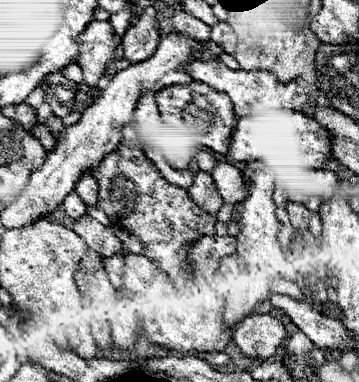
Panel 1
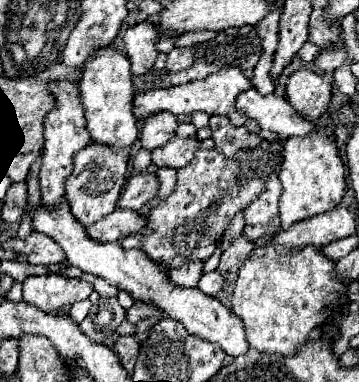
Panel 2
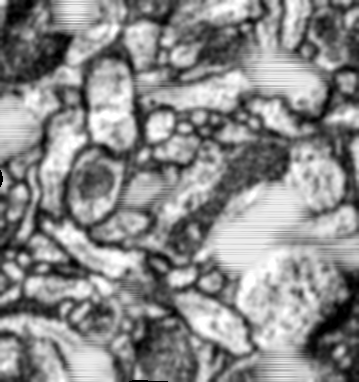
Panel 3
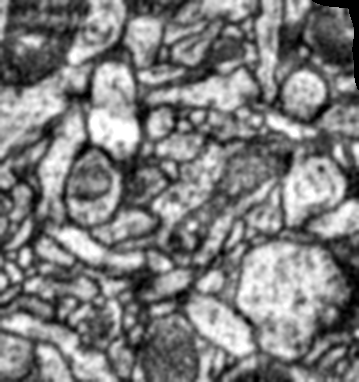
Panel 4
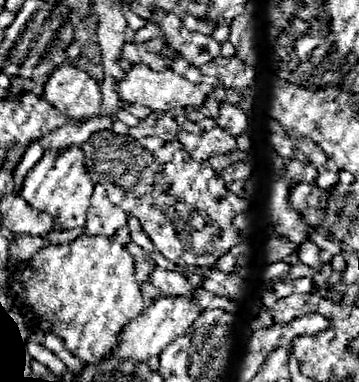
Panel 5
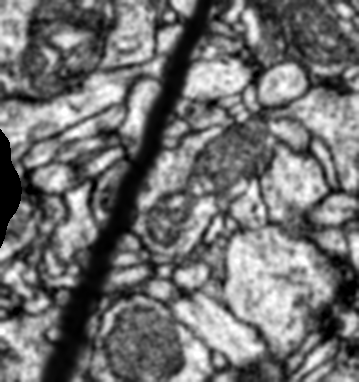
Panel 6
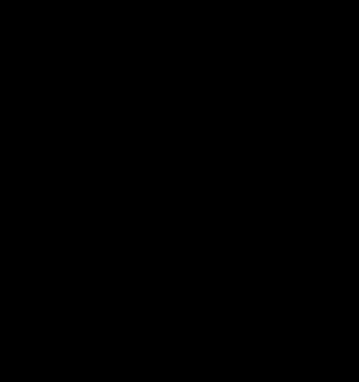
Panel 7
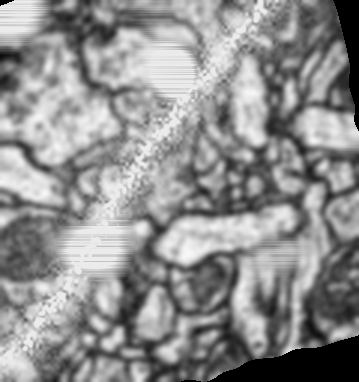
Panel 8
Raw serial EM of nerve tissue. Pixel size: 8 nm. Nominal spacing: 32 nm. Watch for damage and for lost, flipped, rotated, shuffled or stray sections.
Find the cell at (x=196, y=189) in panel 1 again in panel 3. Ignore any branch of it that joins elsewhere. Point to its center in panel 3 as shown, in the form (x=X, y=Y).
(x=180, y=149)

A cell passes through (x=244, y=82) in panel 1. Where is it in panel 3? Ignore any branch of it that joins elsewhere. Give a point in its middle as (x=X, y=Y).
(x=66, y=134)

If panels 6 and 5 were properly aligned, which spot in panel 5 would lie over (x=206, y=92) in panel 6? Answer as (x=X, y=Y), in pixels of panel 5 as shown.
(x=158, y=100)

